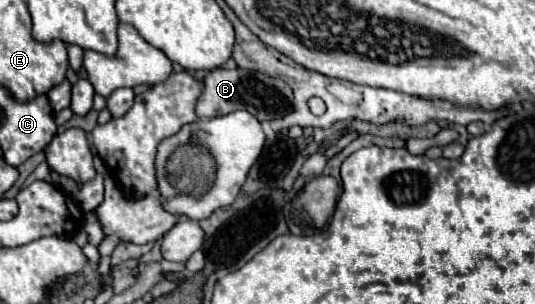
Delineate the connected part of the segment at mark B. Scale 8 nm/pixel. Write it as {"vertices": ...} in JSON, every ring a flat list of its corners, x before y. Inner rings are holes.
{"vertices":[[213,69,205,79,205,91,201,93,195,111,199,119,213,119,213,117,223,117,233,111,249,111,257,121,271,121,271,119,281,119,283,113,293,111,293,91,283,79,275,79,257,71,247,71,247,69]]}

